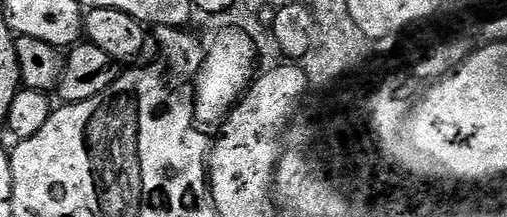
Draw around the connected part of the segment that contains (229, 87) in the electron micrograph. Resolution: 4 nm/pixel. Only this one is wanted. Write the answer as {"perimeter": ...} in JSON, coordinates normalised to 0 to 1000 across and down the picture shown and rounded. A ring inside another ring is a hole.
{"perimeter":[[[464,124],[428,147],[414,194],[406,194],[402,290],[396,295],[394,327],[389,332],[389,364],[383,378],[383,553],[398,581],[420,576],[424,585],[442,558],[454,502],[481,442],[483,415],[501,369],[501,300],[507,253],[499,189],[479,129]]]}

